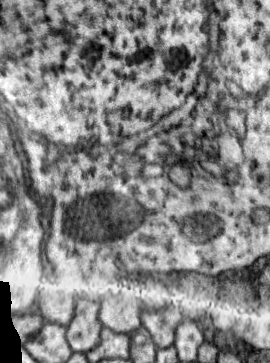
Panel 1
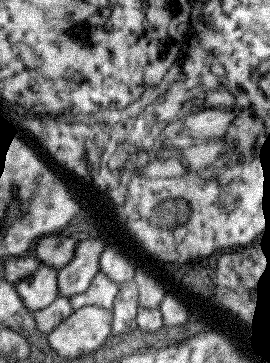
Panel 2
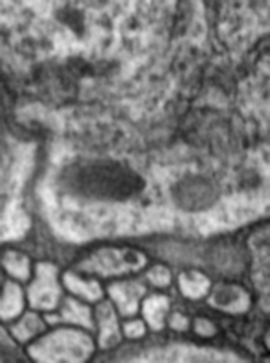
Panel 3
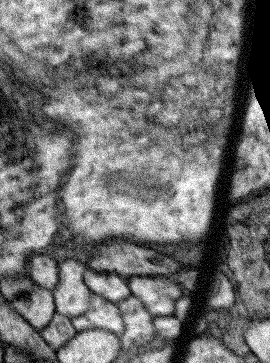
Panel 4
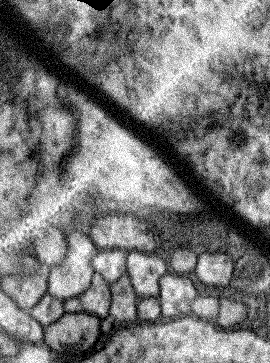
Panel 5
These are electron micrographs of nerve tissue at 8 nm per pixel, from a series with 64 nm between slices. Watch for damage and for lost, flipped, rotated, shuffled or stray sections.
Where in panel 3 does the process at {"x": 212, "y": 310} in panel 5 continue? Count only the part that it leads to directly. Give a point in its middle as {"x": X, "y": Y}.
{"x": 178, "y": 323}

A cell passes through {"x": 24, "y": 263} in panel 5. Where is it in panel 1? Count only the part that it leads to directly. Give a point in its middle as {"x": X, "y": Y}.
{"x": 24, "y": 328}

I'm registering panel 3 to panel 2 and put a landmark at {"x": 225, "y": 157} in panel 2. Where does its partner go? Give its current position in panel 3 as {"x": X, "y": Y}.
{"x": 234, "y": 140}

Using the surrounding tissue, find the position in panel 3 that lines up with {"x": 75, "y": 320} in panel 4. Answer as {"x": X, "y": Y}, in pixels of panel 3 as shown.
{"x": 47, "y": 317}

